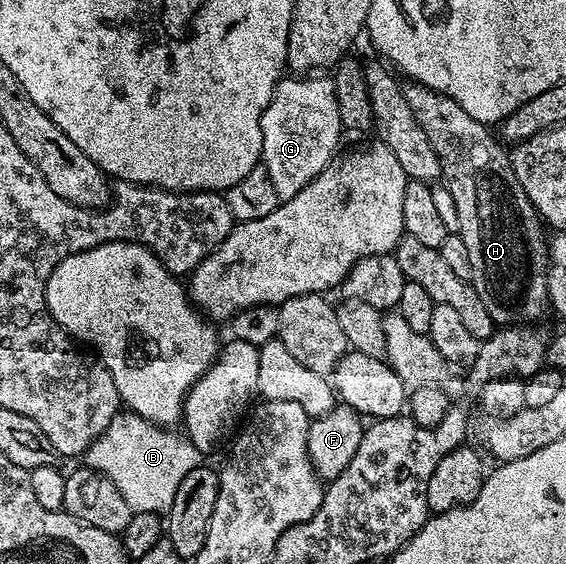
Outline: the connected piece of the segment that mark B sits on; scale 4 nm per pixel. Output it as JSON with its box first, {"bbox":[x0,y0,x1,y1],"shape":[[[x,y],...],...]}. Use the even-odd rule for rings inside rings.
{"bbox":[83,413,203,512],"shape":[[[118,413],[107,425],[107,429],[85,450],[83,456],[84,466],[103,473],[115,484],[115,489],[123,493],[123,501],[127,501],[129,508],[134,511],[168,512],[171,501],[175,501],[175,489],[179,489],[179,481],[191,473],[191,469],[202,466],[203,455],[197,450],[196,445],[189,442],[184,434],[176,430],[159,427],[143,417],[132,413]]]}

